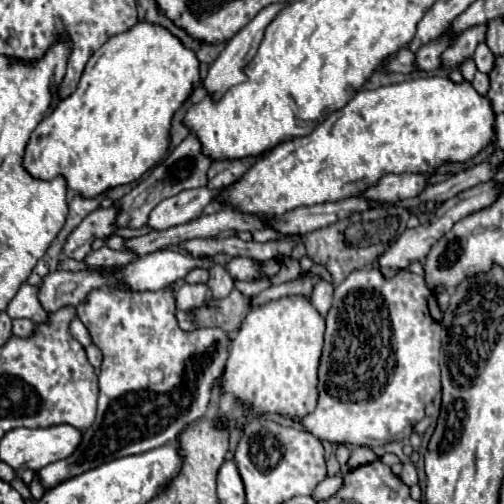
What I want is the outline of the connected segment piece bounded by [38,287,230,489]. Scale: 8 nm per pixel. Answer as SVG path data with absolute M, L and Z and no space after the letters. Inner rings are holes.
M104 287L88 293L76 311L104 355L98 377L98 411L76 453L38 471L44 489L100 467L104 461L146 453L174 441L186 425L206 413L212 387L224 373L228 359L230 335L226 331L216 327L182 331L178 327L172 289L134 293ZM154 369L162 371L160 383L152 383L148 377Z

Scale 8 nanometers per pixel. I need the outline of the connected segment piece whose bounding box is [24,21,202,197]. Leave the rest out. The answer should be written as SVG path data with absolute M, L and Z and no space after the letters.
M138 21L128 31L110 37L90 57L76 91L62 99L60 105L34 129L26 147L24 167L36 179L54 179L62 175L66 177L68 187L84 197L96 197L106 189L132 183L166 155L172 117L200 83L200 61L196 53L186 49L166 27Z

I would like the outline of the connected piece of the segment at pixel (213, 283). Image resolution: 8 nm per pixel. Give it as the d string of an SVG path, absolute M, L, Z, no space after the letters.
M212 265L210 267L210 279L208 279L208 285L212 289L212 297L220 299L220 297L226 297L232 289L234 289L234 283L232 283L232 277L228 275L226 267L224 265Z

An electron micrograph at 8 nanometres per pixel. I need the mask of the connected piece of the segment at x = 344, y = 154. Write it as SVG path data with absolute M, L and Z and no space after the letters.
M414 77L402 83L394 83L394 85L384 85L372 91L358 91L342 109L338 109L336 113L332 113L326 121L322 121L312 133L304 135L304 137L294 137L290 141L280 143L278 147L274 147L266 157L262 157L240 181L236 181L234 185L226 187L224 193L220 193L216 199L226 201L226 205L236 207L244 213L256 213L256 215L280 215L286 213L290 209L296 209L300 205L316 205L316 203L326 203L326 201L340 201L346 197L356 197L360 195L364 189L368 189L370 185L374 185L380 177L384 177L384 173L434 173L438 167L442 167L444 163L466 163L470 161L474 155L478 155L482 149L486 149L490 143L496 141L496 133L494 133L494 123L496 123L496 113L492 109L492 103L486 95L476 93L476 89L472 87L472 83L462 81L462 83L454 83L448 77Z

